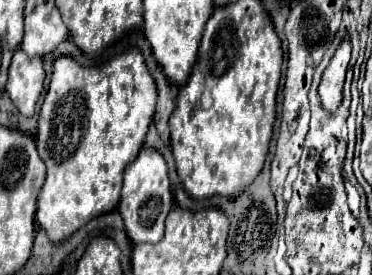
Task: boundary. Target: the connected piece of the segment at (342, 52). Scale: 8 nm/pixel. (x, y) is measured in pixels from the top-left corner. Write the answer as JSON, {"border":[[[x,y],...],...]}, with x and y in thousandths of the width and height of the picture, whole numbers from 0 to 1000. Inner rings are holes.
{"border":[[[925,153],[909,189],[898,196],[892,225],[866,269],[866,298],[855,313],[855,349],[866,371],[866,393],[876,407],[898,407],[914,393],[919,371],[919,313],[925,313],[925,276],[930,276],[930,240],[941,218],[941,160]]]}

